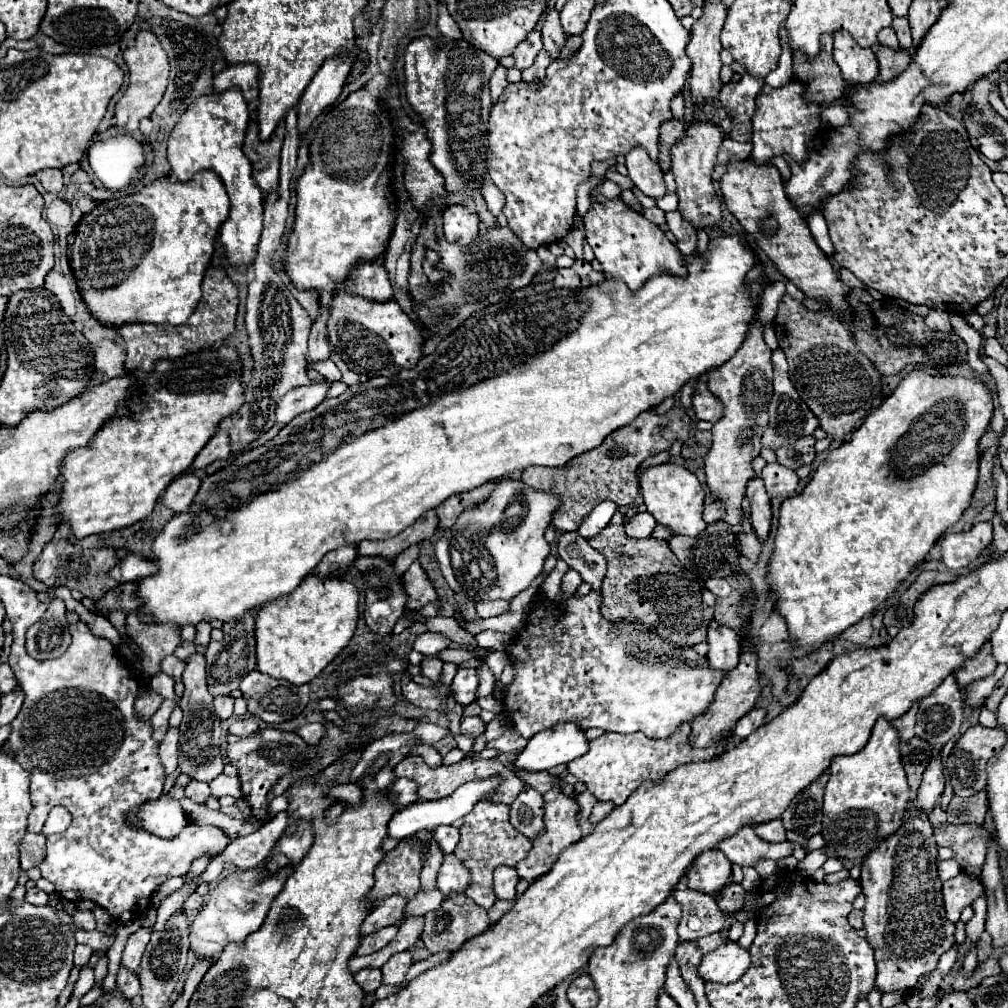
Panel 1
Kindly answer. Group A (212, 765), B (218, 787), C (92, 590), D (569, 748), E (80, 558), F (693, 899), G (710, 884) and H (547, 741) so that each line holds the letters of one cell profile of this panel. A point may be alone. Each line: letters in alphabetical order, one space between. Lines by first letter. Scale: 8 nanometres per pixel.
A
B
C E
D H
F
G

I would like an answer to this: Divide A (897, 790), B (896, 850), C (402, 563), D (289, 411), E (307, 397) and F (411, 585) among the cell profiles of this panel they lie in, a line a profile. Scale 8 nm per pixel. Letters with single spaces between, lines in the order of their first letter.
A
B
C
D E
F

